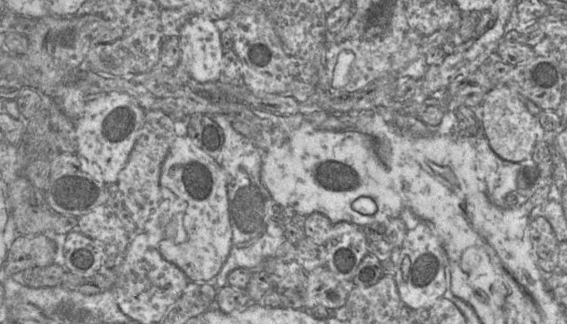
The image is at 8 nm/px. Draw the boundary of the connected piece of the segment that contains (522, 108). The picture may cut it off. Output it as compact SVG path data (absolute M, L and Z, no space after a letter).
M497 85L485 96L481 110L481 131L488 139L492 150L500 158L510 162L529 162L537 142L536 117L529 112L523 98L507 85Z

